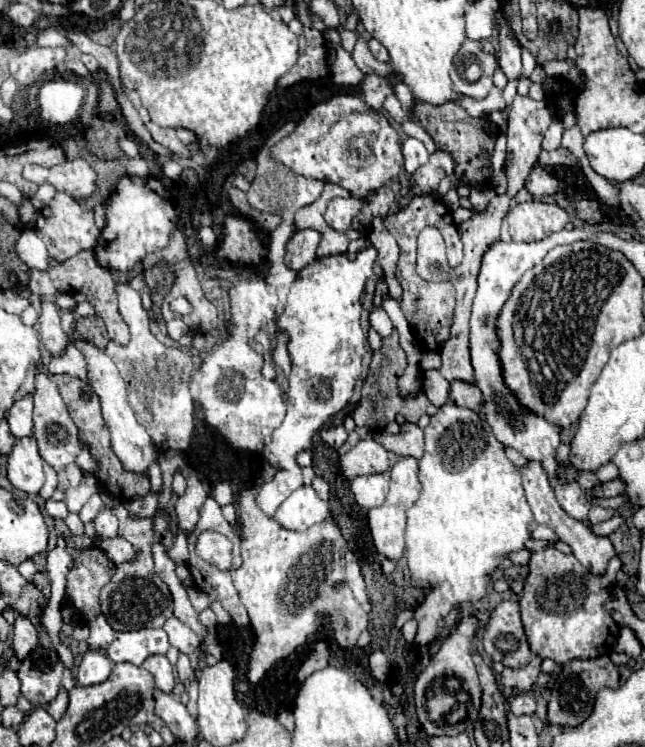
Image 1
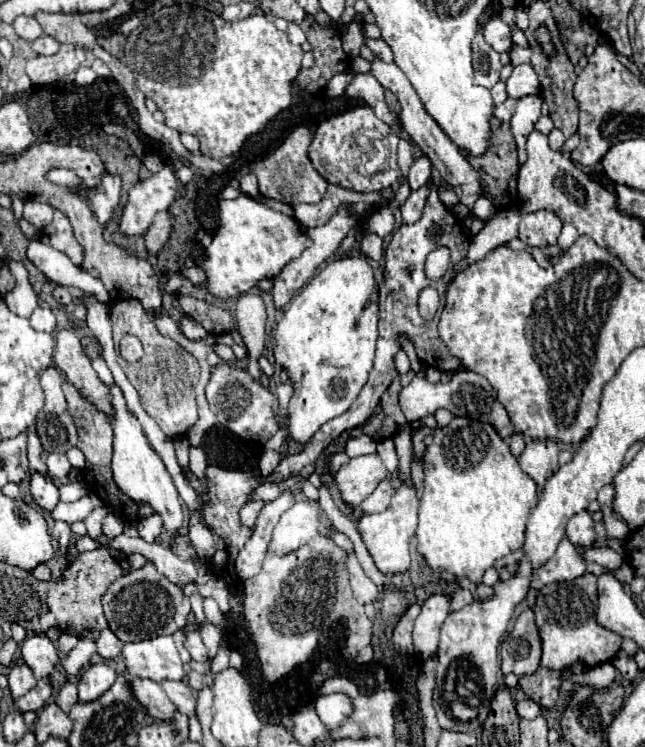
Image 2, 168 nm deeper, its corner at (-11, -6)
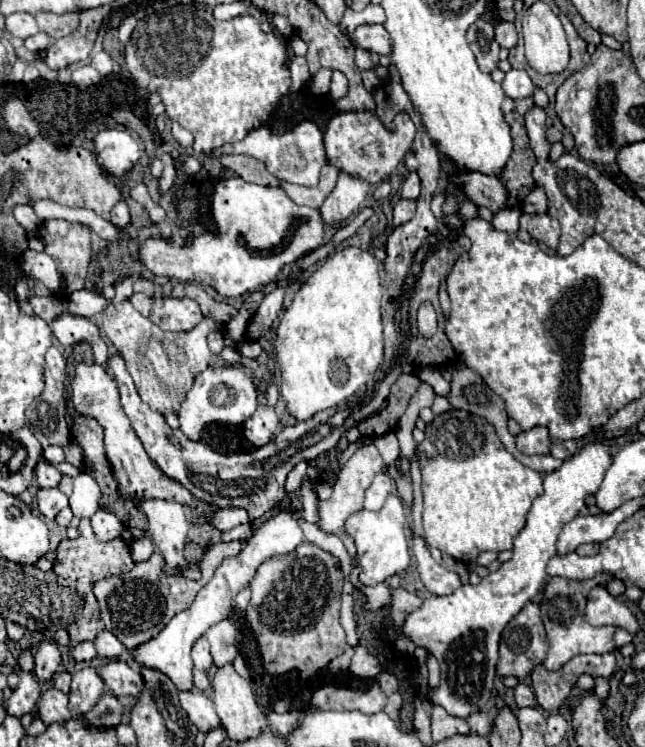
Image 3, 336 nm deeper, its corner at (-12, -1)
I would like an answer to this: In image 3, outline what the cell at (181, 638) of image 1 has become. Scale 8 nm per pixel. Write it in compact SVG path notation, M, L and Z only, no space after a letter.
M200 637L194 647L192 647L192 661L196 669L210 669L212 667L212 657L210 657L210 643L206 641L206 637Z

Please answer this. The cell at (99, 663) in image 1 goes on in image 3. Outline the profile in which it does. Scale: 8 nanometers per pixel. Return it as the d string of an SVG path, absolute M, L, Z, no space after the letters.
M84 667L72 675L72 689L70 689L70 711L74 717L88 713L100 695L104 693L104 681L100 679L98 669Z

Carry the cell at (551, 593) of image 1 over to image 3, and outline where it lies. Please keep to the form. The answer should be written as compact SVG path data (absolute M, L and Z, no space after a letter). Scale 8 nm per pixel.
M552 577L544 589L544 599L540 603L542 609L542 623L546 627L548 635L548 655L544 659L544 667L554 671L560 669L568 659L572 659L578 653L610 653L616 651L614 645L614 633L616 627L592 627L586 621L584 609L588 603L590 591L596 587L594 579L586 581L570 581L564 577Z

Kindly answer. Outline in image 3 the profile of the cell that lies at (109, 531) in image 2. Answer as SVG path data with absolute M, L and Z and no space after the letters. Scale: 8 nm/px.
M100 509L100 511L96 511L96 513L92 515L92 529L94 529L94 533L96 533L96 537L98 537L100 541L110 541L110 539L120 537L124 525L122 525L122 521L116 517L116 513L112 513L112 511L102 511L102 509Z

